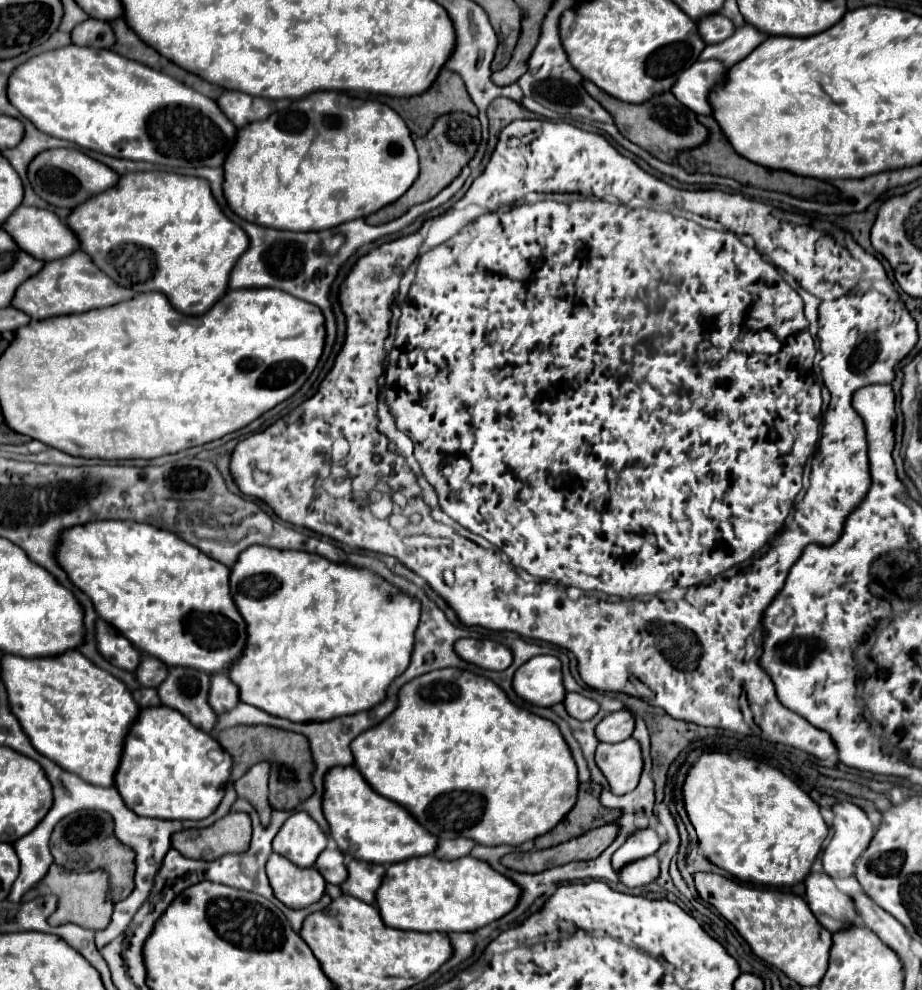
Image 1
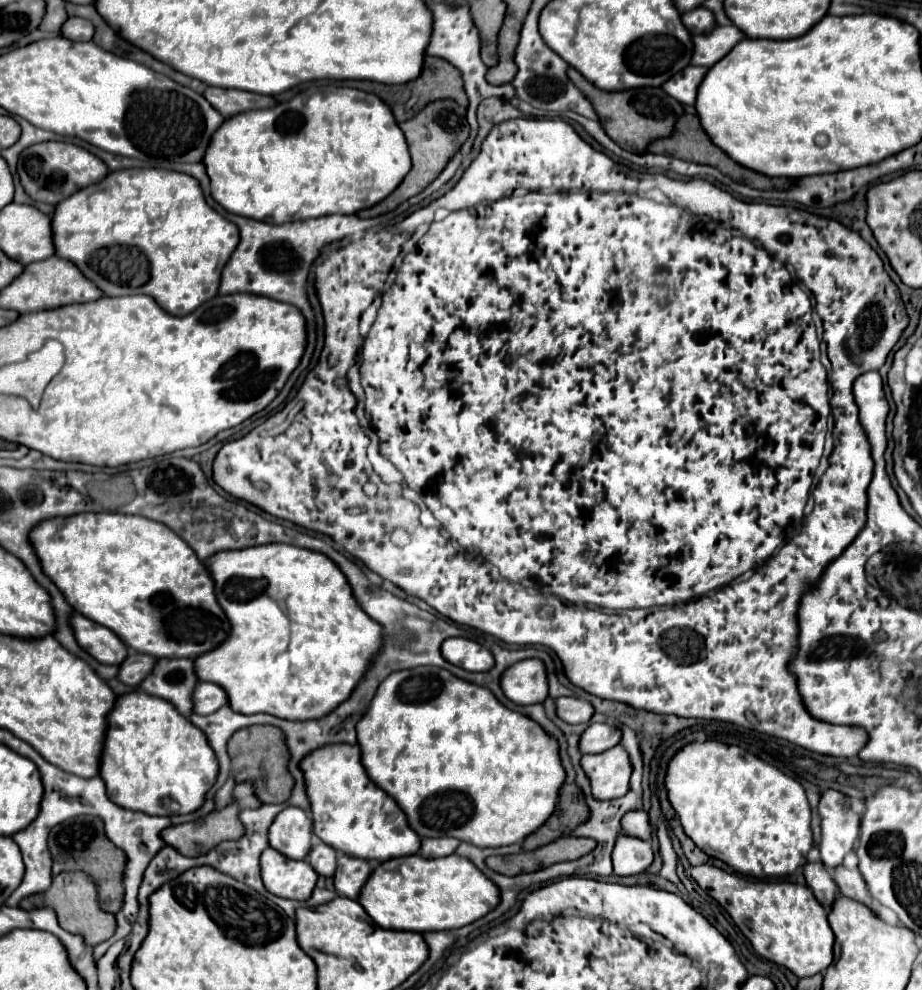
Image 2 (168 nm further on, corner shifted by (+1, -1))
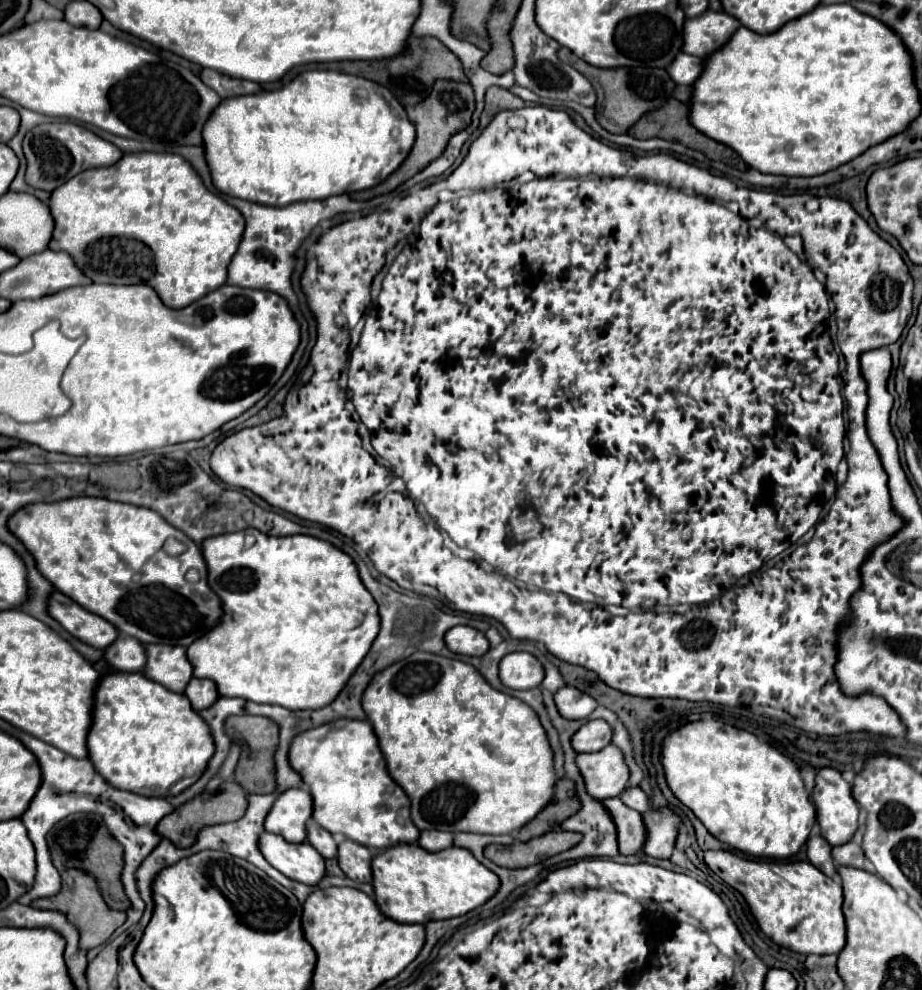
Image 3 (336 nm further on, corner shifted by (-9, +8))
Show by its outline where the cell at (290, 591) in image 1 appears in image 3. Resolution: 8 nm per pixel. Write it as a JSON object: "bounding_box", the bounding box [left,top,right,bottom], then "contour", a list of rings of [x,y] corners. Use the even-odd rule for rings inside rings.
{"bounding_box":[187,528,379,710],"contour":[[[245,528],[243,532],[229,532],[229,534],[219,534],[213,538],[207,538],[201,544],[203,558],[207,562],[209,570],[209,586],[211,590],[221,598],[223,604],[223,620],[203,636],[203,640],[195,640],[191,648],[187,648],[187,658],[191,660],[193,666],[193,676],[195,678],[209,678],[217,684],[221,696],[239,696],[243,700],[255,700],[259,704],[279,704],[291,710],[313,710],[313,708],[323,708],[331,704],[331,700],[337,698],[337,694],[343,690],[343,684],[351,678],[355,668],[361,664],[363,656],[371,648],[371,642],[375,640],[379,632],[379,614],[377,614],[377,604],[369,596],[369,590],[363,586],[357,574],[355,562],[335,548],[329,542],[323,542],[319,538],[311,536],[267,536],[255,528]]]}

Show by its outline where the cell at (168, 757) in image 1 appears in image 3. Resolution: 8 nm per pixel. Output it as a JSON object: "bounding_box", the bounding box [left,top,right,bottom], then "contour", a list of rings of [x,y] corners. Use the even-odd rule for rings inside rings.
{"bounding_box":[87,672,215,796],"contour":[[[107,672],[95,688],[91,728],[87,734],[89,760],[95,764],[107,784],[141,796],[175,796],[191,786],[203,774],[209,758],[215,752],[213,736],[201,716],[191,708],[185,694],[175,694],[157,682],[151,682],[141,672]]]}

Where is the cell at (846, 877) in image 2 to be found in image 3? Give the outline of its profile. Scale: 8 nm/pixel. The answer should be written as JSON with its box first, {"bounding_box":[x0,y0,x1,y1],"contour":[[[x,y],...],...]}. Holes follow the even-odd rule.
{"bounding_box":[833,840,865,868],"contour":[[[851,840],[847,844],[835,846],[833,848],[833,860],[837,866],[855,866],[855,868],[865,868],[865,854],[861,850],[861,846]]]}

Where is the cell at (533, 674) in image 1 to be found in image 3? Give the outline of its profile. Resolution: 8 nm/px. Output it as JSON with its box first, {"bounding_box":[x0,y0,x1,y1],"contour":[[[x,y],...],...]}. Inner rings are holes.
{"bounding_box":[499,652,543,690],"contour":[[[511,652],[499,662],[499,678],[503,686],[515,690],[537,688],[543,680],[543,666],[529,652]]]}

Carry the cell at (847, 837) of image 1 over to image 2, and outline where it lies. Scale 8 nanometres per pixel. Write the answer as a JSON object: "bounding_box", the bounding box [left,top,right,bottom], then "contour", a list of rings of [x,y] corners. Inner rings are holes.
{"bounding_box":[819,789,861,871],"contour":[[[829,789],[821,795],[819,817],[821,817],[821,843],[819,843],[821,861],[825,863],[825,867],[829,871],[833,871],[837,865],[843,863],[843,857],[853,849],[853,843],[857,841],[859,831],[861,831],[861,817],[851,811],[849,797],[839,791],[833,791],[833,789]]]}

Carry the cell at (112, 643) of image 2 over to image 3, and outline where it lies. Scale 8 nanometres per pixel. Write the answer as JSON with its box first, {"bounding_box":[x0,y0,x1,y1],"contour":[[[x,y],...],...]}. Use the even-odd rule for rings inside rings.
{"bounding_box":[47,590,117,650],"contour":[[[57,590],[49,596],[47,606],[49,606],[49,616],[53,616],[71,636],[83,640],[93,648],[103,650],[117,638],[115,626],[111,626],[101,616],[87,612],[77,602],[73,602],[71,598],[67,598]]]}

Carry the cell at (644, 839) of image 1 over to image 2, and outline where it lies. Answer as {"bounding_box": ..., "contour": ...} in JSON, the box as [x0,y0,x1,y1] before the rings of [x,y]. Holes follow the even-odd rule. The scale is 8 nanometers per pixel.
{"bounding_box":[621,811,651,841],"contour":[[[633,811],[625,813],[621,819],[623,833],[629,833],[629,837],[641,837],[643,841],[651,841],[651,825],[649,825],[649,815],[645,811]]]}

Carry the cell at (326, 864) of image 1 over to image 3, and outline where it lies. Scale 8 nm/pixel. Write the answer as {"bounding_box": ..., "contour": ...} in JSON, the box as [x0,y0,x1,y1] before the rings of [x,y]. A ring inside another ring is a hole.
{"bounding_box":[307,818,337,858],"contour":[[[313,818],[307,820],[307,842],[311,842],[323,858],[333,858],[337,854],[337,842],[333,840],[333,834],[321,828]]]}

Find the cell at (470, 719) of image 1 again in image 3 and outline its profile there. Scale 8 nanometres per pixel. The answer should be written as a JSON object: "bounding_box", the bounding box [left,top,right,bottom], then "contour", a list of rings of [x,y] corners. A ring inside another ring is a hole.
{"bounding_box":[363,652,557,834],"contour":[[[415,652],[409,658],[383,668],[383,672],[375,674],[375,680],[371,680],[371,684],[367,686],[367,692],[363,692],[363,710],[379,738],[379,746],[385,754],[389,774],[411,798],[411,820],[419,830],[435,828],[435,830],[443,830],[443,832],[451,832],[451,834],[455,834],[455,832],[513,834],[519,828],[523,828],[529,820],[533,820],[537,816],[537,812],[553,798],[553,786],[557,780],[557,776],[553,772],[553,752],[551,752],[551,746],[547,742],[545,730],[543,730],[537,714],[525,702],[491,688],[487,684],[487,680],[473,666],[469,666],[461,660],[449,660],[449,658],[443,658],[437,654],[429,654],[429,652]]]}

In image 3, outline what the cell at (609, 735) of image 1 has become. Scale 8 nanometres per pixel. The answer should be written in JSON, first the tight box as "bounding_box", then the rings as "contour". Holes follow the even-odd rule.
{"bounding_box":[571,720,611,754],"contour":[[[605,720],[585,722],[575,736],[571,736],[571,746],[577,754],[581,752],[599,752],[611,742],[611,726]]]}

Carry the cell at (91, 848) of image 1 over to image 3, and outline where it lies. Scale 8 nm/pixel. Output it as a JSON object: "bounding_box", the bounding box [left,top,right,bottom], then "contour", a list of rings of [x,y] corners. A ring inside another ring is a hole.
{"bounding_box":[47,814,131,910],"contour":[[[71,814],[65,820],[57,822],[51,832],[47,834],[49,850],[53,864],[59,872],[67,868],[77,868],[83,872],[89,872],[107,902],[113,910],[127,910],[131,906],[129,898],[125,896],[123,884],[121,884],[121,870],[123,870],[123,850],[119,842],[109,834],[107,826],[103,824],[103,818],[99,814]]]}

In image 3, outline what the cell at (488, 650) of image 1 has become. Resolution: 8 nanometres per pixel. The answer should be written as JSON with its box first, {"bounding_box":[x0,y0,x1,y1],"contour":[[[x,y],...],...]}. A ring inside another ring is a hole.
{"bounding_box":[445,626,489,656],"contour":[[[455,626],[447,630],[445,644],[451,652],[467,656],[483,656],[489,650],[487,638],[471,626]]]}

